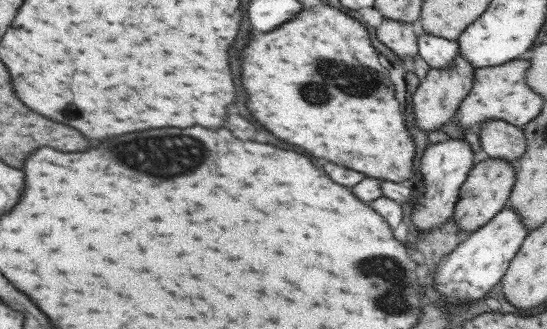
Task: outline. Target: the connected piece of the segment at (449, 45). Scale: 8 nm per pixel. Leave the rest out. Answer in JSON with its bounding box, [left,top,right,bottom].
[415,25,458,69]

